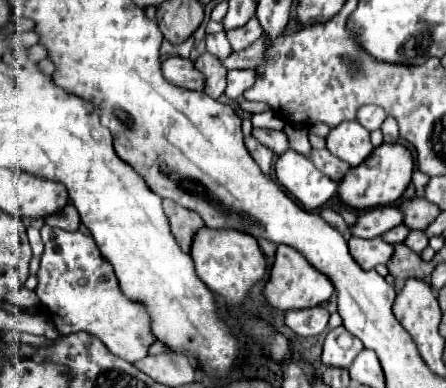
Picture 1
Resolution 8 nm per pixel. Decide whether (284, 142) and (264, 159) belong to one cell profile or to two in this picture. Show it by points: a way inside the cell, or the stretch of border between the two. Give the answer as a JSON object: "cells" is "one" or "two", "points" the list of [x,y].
{"cells":"two","points":[[252,136],[254,136],[260,143],[262,143],[262,145],[265,145],[266,147],[268,147],[268,149],[271,149],[275,153],[276,157]]}

